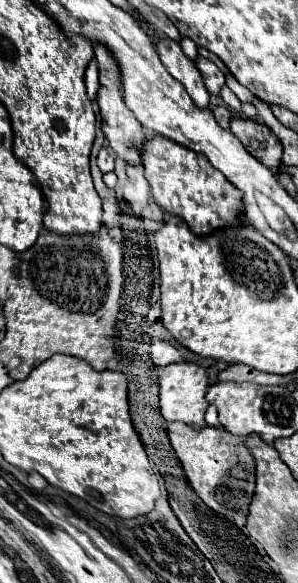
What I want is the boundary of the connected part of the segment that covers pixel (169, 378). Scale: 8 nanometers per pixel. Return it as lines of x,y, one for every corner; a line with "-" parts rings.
177,362
177,364
169,364
161,370
159,374
159,412
167,422
185,422
187,426
191,426
193,430
205,426
205,410
207,410
207,394
209,382
207,382
207,372
193,364
193,362

